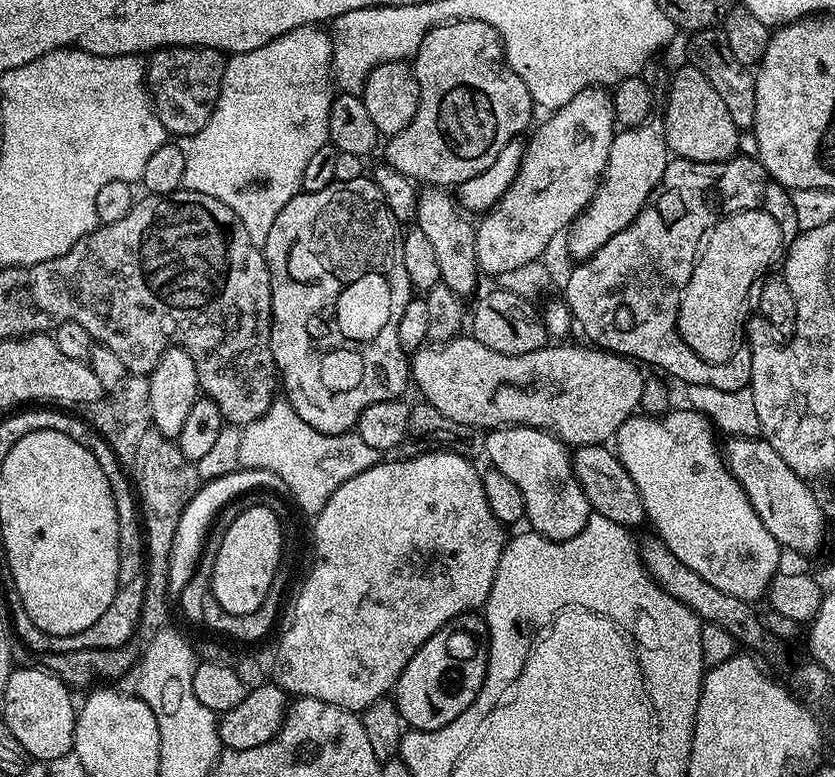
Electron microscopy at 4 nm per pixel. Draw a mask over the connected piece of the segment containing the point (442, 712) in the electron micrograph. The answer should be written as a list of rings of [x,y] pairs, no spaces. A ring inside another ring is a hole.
[[[466,612],[454,617],[416,651],[398,678],[394,701],[403,723],[417,732],[429,732],[454,722],[482,690],[487,665],[488,627],[483,615]]]

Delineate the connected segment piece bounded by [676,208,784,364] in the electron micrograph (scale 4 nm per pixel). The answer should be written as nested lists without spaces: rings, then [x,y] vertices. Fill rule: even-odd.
[[[759,208],[729,212],[702,234],[676,316],[678,335],[699,357],[711,364],[721,364],[741,347],[746,332],[744,306],[748,295],[751,292],[753,295],[758,281],[769,271],[772,259],[781,255],[783,244],[777,220]]]

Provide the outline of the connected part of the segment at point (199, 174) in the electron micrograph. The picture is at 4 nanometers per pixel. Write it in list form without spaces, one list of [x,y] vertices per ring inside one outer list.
[[[304,24],[300,28],[274,38],[274,42],[266,42],[266,46],[258,46],[258,50],[235,53],[230,62],[225,63],[220,97],[214,106],[210,122],[206,122],[206,126],[202,126],[202,130],[198,130],[198,134],[187,141],[188,161],[184,171],[187,191],[210,194],[210,198],[218,198],[218,202],[230,206],[230,210],[234,210],[234,214],[238,214],[238,218],[246,226],[246,234],[250,234],[250,242],[263,246],[266,237],[270,235],[270,226],[274,226],[274,218],[278,218],[278,210],[282,210],[282,206],[286,206],[286,202],[290,202],[290,198],[294,198],[297,192],[301,191],[302,174],[306,171],[306,162],[310,162],[310,154],[314,154],[314,150],[322,150],[322,146],[329,143],[328,119],[333,97],[332,37],[323,27]]]

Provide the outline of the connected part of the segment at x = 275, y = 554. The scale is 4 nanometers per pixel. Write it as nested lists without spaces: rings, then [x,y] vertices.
[[[253,504],[243,510],[223,536],[215,559],[211,590],[222,610],[230,615],[250,614],[262,606],[286,551],[282,521],[274,510]]]

